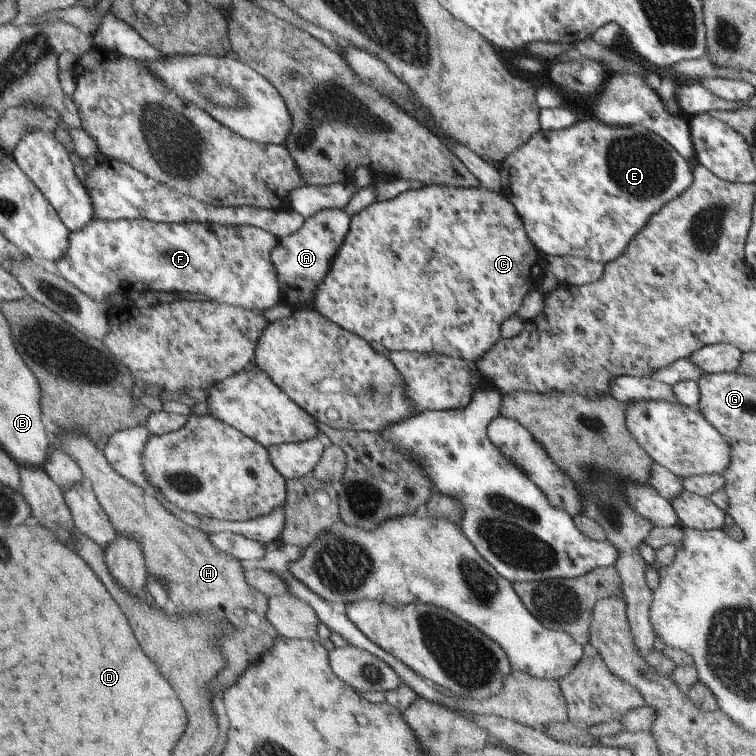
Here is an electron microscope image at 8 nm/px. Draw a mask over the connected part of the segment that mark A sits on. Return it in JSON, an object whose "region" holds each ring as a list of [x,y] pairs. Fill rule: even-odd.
{"region":[[[326,209],[311,216],[292,234],[279,240],[271,250],[271,259],[279,279],[280,303],[296,308],[299,305],[314,304],[317,287],[332,270],[343,241],[350,232],[351,215],[344,209]]]}

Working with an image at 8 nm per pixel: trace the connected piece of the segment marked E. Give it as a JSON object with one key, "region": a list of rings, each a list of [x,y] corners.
{"region":[[[580,117],[576,124],[562,130],[543,131],[541,128],[534,133],[528,142],[513,150],[501,163],[499,163],[499,175],[502,179],[500,192],[515,205],[515,209],[520,214],[531,241],[540,250],[543,257],[580,257],[591,261],[599,262],[604,266],[621,256],[628,244],[634,240],[635,236],[648,224],[650,218],[662,210],[663,206],[679,196],[683,190],[688,188],[690,182],[694,180],[694,172],[691,170],[692,164],[682,157],[671,143],[660,138],[659,134],[648,130],[640,125],[624,126],[604,126],[602,122],[594,118]]]}

